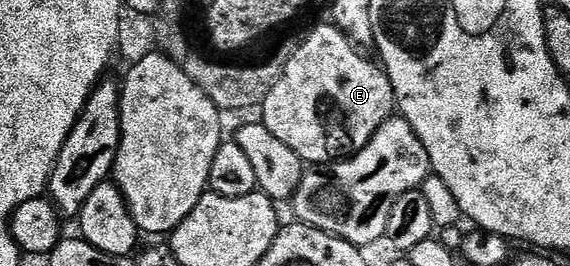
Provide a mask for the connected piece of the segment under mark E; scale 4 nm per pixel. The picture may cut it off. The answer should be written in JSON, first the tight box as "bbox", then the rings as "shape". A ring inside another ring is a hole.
{"bbox":[260,24,396,164],"shape":[[[332,24],[326,26],[318,26],[306,39],[301,43],[297,43],[294,54],[288,60],[288,64],[284,68],[284,72],[280,76],[280,80],[276,80],[276,84],[272,88],[272,92],[268,92],[268,96],[262,102],[260,107],[260,121],[263,126],[268,128],[268,132],[272,132],[272,136],[276,136],[276,140],[280,140],[280,144],[288,144],[288,148],[292,148],[292,152],[296,152],[296,156],[302,158],[306,164],[333,164],[341,162],[344,158],[351,158],[357,154],[359,150],[363,150],[368,144],[368,140],[372,140],[372,136],[376,131],[389,120],[395,113],[396,103],[394,101],[394,89],[388,80],[385,70],[377,61],[369,62],[365,58],[363,51],[354,43],[348,40],[348,36],[344,36],[344,32],[340,32]]]}

